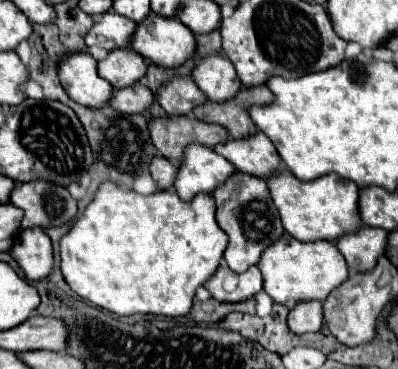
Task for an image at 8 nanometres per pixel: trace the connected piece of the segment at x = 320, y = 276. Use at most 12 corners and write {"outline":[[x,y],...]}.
{"outline":[[287,234],[257,266],[289,308],[327,300],[349,278],[333,242]]}

